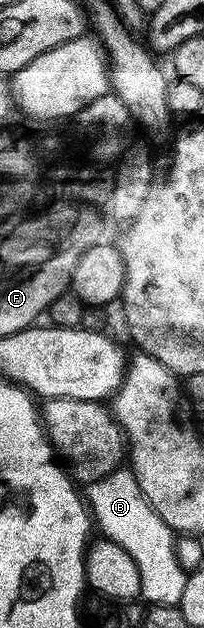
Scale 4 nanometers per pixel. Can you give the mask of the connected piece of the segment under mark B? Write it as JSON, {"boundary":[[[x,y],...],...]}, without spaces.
{"boundary":[[[121,468],[106,479],[90,485],[87,500],[96,525],[102,530],[101,534],[134,558],[141,576],[142,599],[147,600],[148,605],[178,607],[188,573],[177,558],[176,535],[151,509],[132,471]]]}

